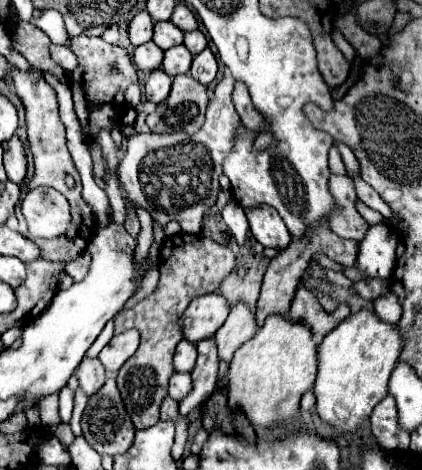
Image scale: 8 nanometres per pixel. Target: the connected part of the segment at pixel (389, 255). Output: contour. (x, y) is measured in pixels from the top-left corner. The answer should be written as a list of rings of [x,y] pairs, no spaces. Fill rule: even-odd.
[[[386,224],[370,226],[364,240],[358,242],[356,268],[370,278],[390,278],[394,272],[394,266],[396,266],[396,254],[394,254],[396,244],[398,244],[398,234],[390,226],[386,226]]]

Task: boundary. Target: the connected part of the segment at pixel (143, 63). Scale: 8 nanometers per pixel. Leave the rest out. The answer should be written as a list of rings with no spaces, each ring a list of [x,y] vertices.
[[[154,42],[140,44],[134,50],[134,62],[142,70],[142,74],[150,74],[150,70],[160,68],[162,64],[162,50]]]

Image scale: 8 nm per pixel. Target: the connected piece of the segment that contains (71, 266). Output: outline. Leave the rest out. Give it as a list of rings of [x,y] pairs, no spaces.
[[[82,252],[76,260],[72,260],[72,262],[66,264],[66,272],[74,280],[82,280],[88,274],[88,268],[90,268],[90,256],[88,256],[88,252]]]

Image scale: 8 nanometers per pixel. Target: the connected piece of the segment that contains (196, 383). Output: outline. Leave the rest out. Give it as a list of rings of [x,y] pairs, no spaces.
[[[214,338],[200,340],[196,348],[198,360],[192,370],[192,392],[188,392],[188,396],[180,400],[180,416],[188,416],[190,410],[202,404],[212,394],[218,380],[218,354]]]

